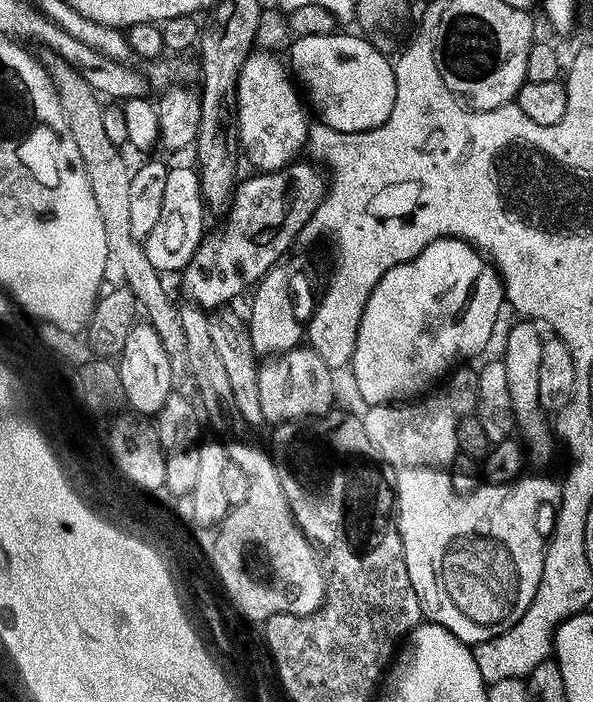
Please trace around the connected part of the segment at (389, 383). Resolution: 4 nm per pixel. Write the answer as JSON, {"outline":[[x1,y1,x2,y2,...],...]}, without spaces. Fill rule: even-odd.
{"outline":[[447,239,430,242,430,246,426,246,426,250,422,250,422,254,418,254,414,259,407,260,390,270,386,270,386,274,382,274,378,286,374,286,374,290,366,302,366,310,362,310,362,322,358,326,356,345,354,346,354,354,352,355,352,363,350,365,352,380,356,383,357,394,365,400,365,405,371,406,374,404,408,402,413,398,419,397,421,394,427,393,433,387,431,384,439,376,441,378,447,377,453,369,463,365,460,364,463,360,468,360,471,356,478,355,491,342,492,331,496,328,496,319,500,316,500,307,503,309,505,304,504,282,500,279,500,274,496,271,495,264,485,259,473,245,466,243,465,240]]}

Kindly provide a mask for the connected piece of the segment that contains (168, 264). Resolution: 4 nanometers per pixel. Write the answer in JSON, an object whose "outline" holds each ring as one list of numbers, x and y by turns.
{"outline":[[192,166,190,168,169,167,166,174,166,191,162,198,162,214,158,217,154,230,150,230,148,237,142,241,144,252,157,272,183,273,190,258,194,258,200,241,206,235,204,218,206,219,206,207,203,195,200,193,197,169]]}

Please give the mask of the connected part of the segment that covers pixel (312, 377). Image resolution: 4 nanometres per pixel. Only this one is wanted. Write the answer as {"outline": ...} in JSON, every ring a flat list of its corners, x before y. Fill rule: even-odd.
{"outline":[[297,346,289,350,289,352,281,352,277,355,267,357,259,365,260,373,258,374,258,402,262,402,262,414,264,415,264,420,270,425,276,426,283,421,291,420,306,420,309,417,321,417,327,415,328,412,333,411,334,404,332,404,332,399,335,398,336,392,332,389,332,376,334,376,333,369,326,366,326,362,322,362,322,358,316,353,314,349,310,346]]}

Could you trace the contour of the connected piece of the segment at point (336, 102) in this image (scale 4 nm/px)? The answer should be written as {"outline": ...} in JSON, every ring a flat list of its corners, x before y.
{"outline":[[335,30,335,31,330,32,328,34,314,34,313,36,297,36,297,37,295,37,295,39,292,40,292,42,293,42,293,44,292,44,292,64,290,63,291,71,294,73,295,79,297,81,299,81,299,83,302,85,302,88,303,88,302,83,304,83,305,89,303,88,303,91,306,93,306,96,307,96,306,91,308,91,308,96,310,99,312,99,312,104,314,107,316,107,317,114,320,115,317,117,319,117,319,119,321,121,323,121,323,123,330,125,334,130,338,130,339,132,365,132,366,130,374,130,375,128,380,128,382,126,382,122,386,122,386,118,390,118,390,110,394,110,394,94,396,93,396,79,394,78,394,70,392,69,393,61,391,59,389,59,389,57,387,55,385,55,385,53,381,52,380,49,376,48,372,44,371,40,365,38,363,35,355,34,356,36,343,36,343,34,341,32,342,31,340,31,340,30]]}

